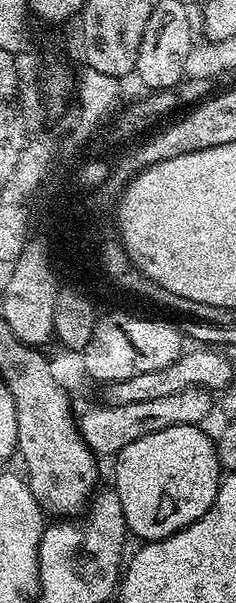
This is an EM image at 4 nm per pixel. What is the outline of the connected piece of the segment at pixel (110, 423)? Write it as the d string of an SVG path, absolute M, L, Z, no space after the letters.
M187 388L166 398L146 398L146 402L126 402L125 404L101 403L101 408L88 406L83 412L88 416L88 433L84 441L97 457L115 457L130 442L138 442L146 434L158 434L158 430L170 430L170 426L187 424L203 425L204 419L214 412L214 396L207 388Z

